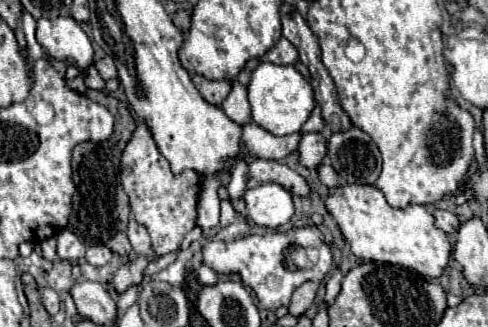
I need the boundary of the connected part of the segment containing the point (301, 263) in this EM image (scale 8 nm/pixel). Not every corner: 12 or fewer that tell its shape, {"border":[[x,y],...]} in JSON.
{"border":[[292,233],[208,241],[204,263],[238,275],[264,309],[322,281],[332,253]]}

